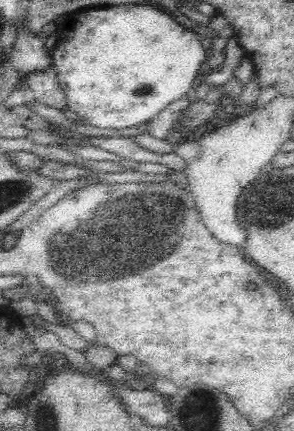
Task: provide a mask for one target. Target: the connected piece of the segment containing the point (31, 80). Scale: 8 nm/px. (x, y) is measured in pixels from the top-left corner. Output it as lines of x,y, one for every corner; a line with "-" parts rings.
50,64
46,70
36,70
27,73
26,82
34,93
33,101
54,108
66,108
67,101
62,88
59,86
56,67

